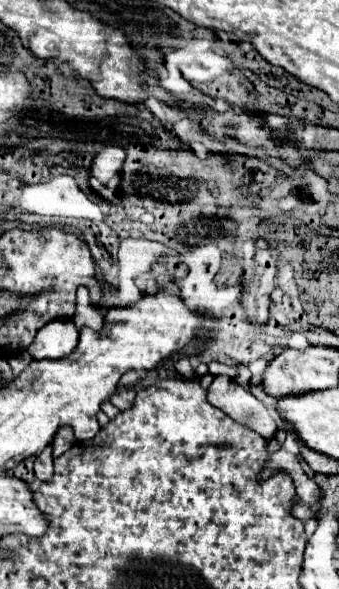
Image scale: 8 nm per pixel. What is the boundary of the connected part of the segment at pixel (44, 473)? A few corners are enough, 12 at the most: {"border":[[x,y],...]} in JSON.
{"border":[[49,445],[35,457],[35,477],[53,477],[53,457]]}

